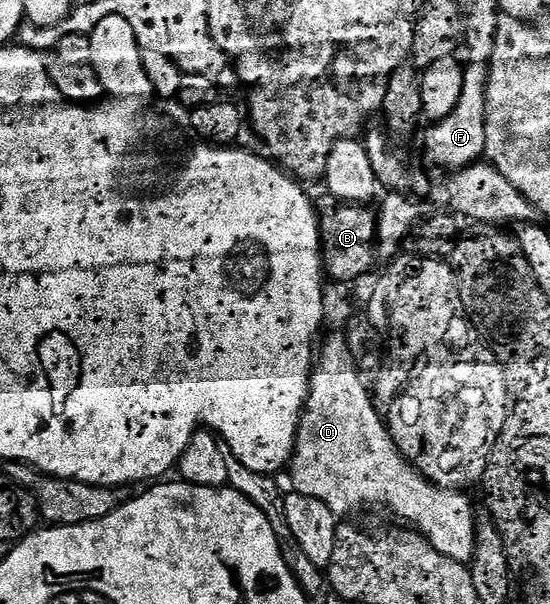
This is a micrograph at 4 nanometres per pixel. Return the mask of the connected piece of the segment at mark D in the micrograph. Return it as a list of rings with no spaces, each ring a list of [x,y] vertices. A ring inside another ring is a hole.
[[[346,336],[331,337],[323,345],[323,350],[318,350],[317,360],[313,365],[311,374],[311,388],[307,390],[307,402],[303,408],[303,414],[299,416],[299,430],[295,436],[295,453],[291,456],[289,466],[289,474],[291,473],[290,488],[301,495],[309,495],[309,499],[321,499],[321,503],[325,503],[325,507],[329,507],[329,511],[335,513],[336,518],[351,517],[354,513],[359,513],[362,509],[384,509],[387,513],[392,513],[396,517],[396,522],[402,523],[404,526],[410,527],[414,532],[420,533],[434,549],[441,551],[441,555],[445,555],[454,561],[470,562],[472,555],[475,553],[475,530],[477,528],[477,516],[475,517],[475,509],[471,506],[471,501],[467,498],[466,492],[458,489],[442,489],[439,485],[432,484],[428,481],[406,457],[400,453],[399,448],[395,445],[395,440],[391,438],[391,432],[387,430],[387,422],[381,416],[380,410],[377,408],[376,402],[373,400],[372,394],[369,392],[369,385],[363,382],[363,377],[359,374],[357,366],[357,358],[350,353],[349,343]]]

